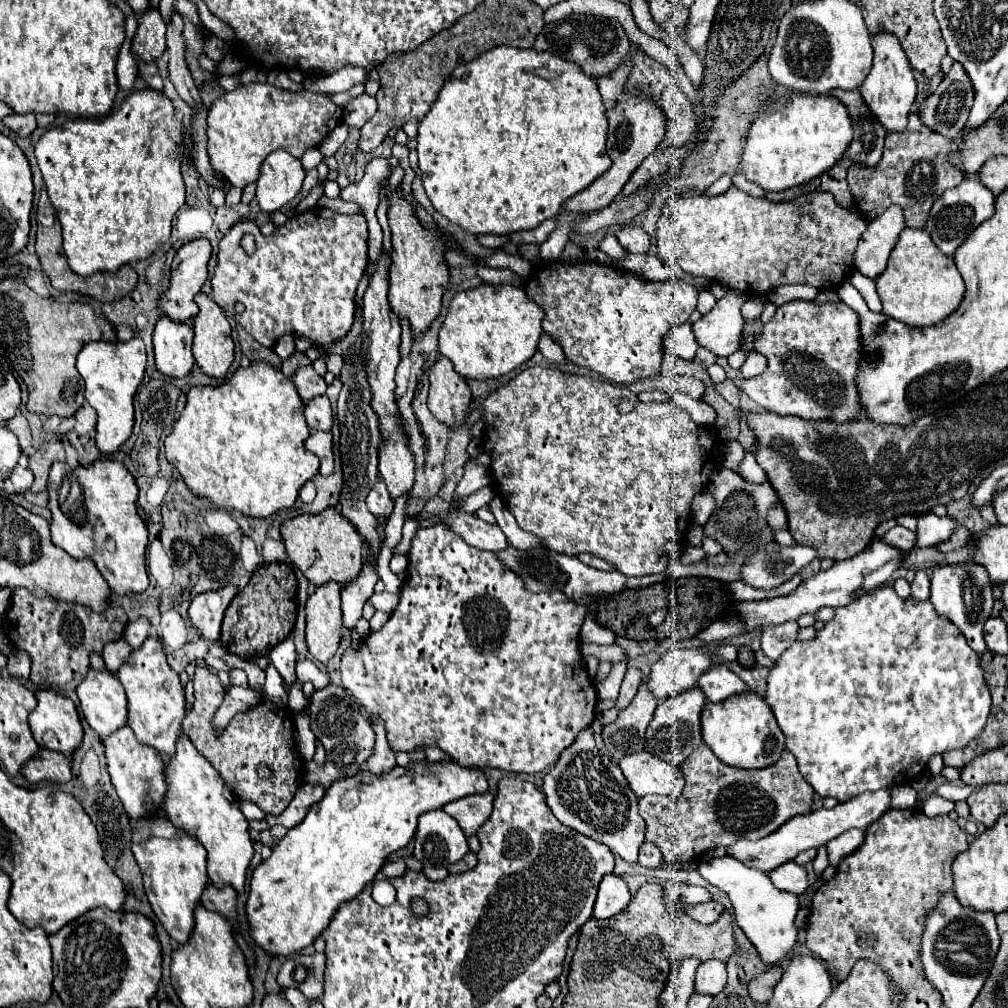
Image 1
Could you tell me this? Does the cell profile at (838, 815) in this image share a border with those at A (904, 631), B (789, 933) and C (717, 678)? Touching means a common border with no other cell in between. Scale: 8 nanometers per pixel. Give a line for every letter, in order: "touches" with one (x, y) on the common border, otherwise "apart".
A: touches (865, 792)
B: touches (748, 865)
C: apart

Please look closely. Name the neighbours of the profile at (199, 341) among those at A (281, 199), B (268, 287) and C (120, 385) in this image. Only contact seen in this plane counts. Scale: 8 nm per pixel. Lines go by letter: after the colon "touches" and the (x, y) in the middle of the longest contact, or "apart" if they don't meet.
A: apart
B: touches (214, 301)
C: apart

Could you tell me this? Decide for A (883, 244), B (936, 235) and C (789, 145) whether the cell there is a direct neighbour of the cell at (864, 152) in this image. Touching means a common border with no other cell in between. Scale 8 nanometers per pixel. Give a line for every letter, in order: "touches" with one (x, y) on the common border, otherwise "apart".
A: apart
B: apart
C: touches (851, 121)

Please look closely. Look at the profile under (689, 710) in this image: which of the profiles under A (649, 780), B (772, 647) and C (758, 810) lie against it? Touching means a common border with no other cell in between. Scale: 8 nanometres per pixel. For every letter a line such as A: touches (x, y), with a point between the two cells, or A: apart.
A: touches (660, 758)
B: apart
C: touches (690, 754)

